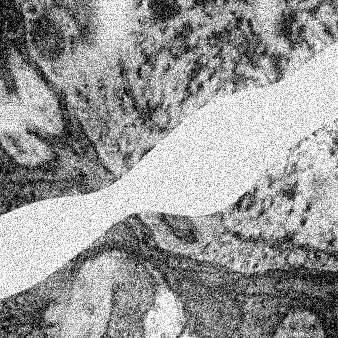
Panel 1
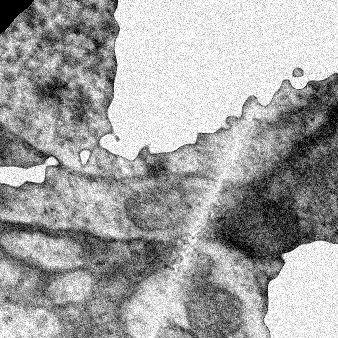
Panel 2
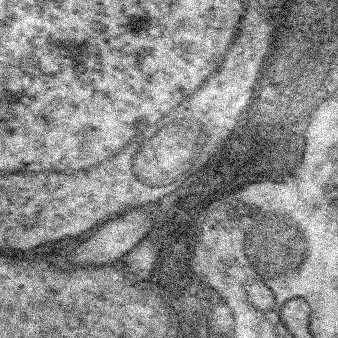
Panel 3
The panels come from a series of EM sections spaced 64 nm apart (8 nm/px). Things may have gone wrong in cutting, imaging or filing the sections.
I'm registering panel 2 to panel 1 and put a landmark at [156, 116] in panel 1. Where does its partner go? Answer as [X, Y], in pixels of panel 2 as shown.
[119, 172]

